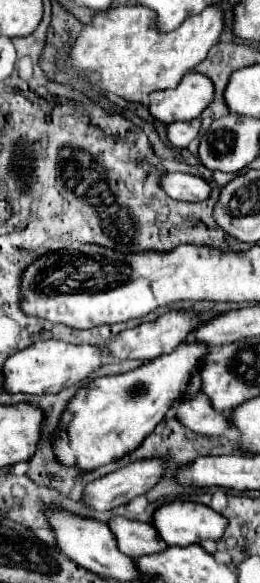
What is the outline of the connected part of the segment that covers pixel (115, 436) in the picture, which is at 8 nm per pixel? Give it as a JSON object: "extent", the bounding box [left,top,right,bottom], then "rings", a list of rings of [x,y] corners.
{"extent":[52,341,204,471],"rings":[[[186,341],[180,343],[174,353],[156,357],[154,361],[144,363],[134,371],[96,377],[90,383],[82,385],[78,393],[68,401],[58,429],[52,437],[56,463],[60,463],[62,467],[78,467],[80,471],[94,471],[132,453],[166,417],[170,405],[182,397],[188,379],[200,365],[204,353],[204,343]]]}

